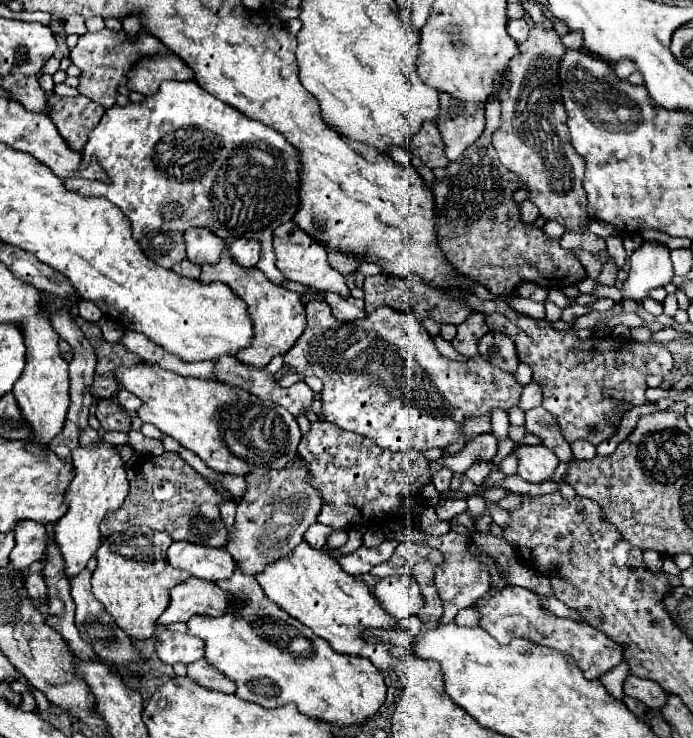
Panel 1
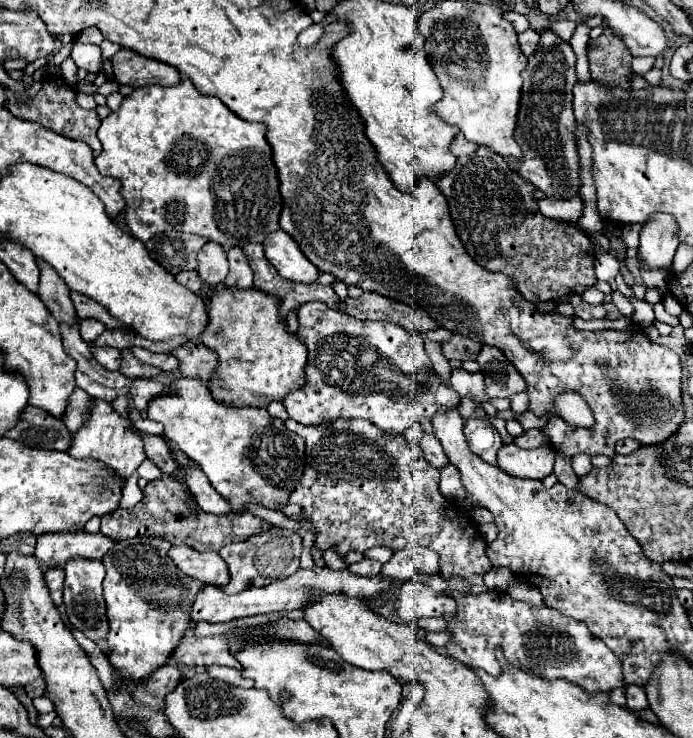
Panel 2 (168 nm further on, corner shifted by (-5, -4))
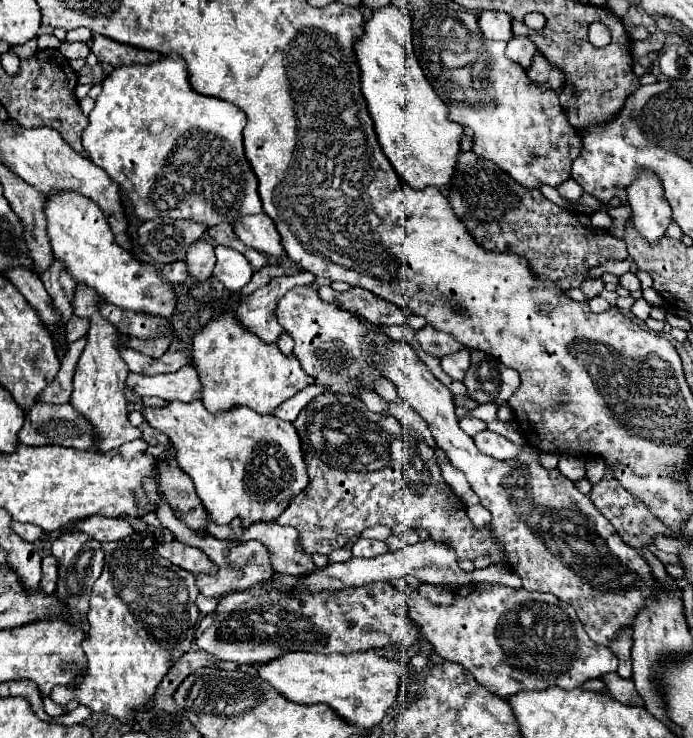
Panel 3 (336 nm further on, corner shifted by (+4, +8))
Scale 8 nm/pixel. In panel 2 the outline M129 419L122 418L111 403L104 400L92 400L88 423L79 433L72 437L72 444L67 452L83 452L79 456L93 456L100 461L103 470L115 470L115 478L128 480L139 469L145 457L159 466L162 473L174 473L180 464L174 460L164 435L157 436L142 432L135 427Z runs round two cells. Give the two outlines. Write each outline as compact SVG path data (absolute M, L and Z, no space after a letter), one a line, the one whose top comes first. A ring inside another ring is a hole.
M94 399L90 405L88 423L72 437L71 447L66 451L83 452L79 456L93 456L93 459L100 461L101 466L105 464L103 470L115 470L115 478L126 481L139 469L146 457L144 442L138 433L132 431L132 426L130 420L122 418L111 403Z
M135 427L131 429L143 440L146 457L155 462L162 473L174 473L176 468L180 467L180 464L172 457L164 435L148 434Z

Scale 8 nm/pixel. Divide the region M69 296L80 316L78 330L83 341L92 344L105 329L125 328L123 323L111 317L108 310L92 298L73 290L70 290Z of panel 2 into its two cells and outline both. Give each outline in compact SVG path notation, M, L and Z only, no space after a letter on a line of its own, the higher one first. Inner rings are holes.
M70 290L69 296L80 319L95 318L95 320L103 322L107 329L125 328L123 323L111 317L108 310L92 298L73 290Z
M95 318L80 319L78 330L83 341L92 344L99 335L103 334L107 326Z

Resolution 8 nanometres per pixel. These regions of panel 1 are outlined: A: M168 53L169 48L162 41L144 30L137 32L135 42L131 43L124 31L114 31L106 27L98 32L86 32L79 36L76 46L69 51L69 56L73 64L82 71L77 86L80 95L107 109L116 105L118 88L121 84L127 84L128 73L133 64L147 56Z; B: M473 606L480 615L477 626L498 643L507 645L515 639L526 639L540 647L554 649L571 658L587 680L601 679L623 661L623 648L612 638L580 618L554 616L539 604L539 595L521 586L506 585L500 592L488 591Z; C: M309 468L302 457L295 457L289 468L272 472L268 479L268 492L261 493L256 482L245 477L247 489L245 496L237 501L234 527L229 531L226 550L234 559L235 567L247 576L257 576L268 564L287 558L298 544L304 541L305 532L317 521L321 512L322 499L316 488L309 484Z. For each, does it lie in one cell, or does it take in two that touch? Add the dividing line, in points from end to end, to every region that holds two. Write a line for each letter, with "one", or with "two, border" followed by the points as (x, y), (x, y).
A: one
B: one
C: one

